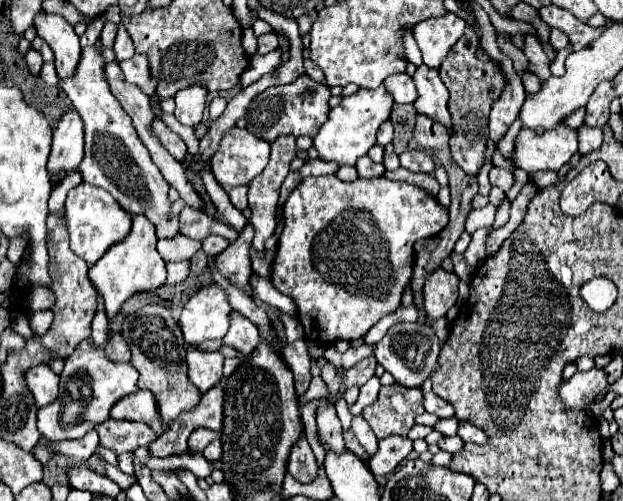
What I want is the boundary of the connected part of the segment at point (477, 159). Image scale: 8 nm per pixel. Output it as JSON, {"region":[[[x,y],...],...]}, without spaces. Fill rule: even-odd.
{"region":[[[467,25],[463,37],[451,47],[451,51],[447,53],[447,59],[439,67],[439,75],[445,87],[449,89],[449,113],[453,121],[451,139],[449,139],[451,157],[455,159],[457,165],[461,165],[465,173],[473,173],[473,175],[479,171],[485,159],[483,153],[485,153],[485,143],[489,139],[487,117],[489,117],[491,103],[495,101],[495,97],[499,97],[505,85],[499,65],[495,61],[479,59],[477,47],[479,47],[479,37],[475,35],[473,27]]]}

